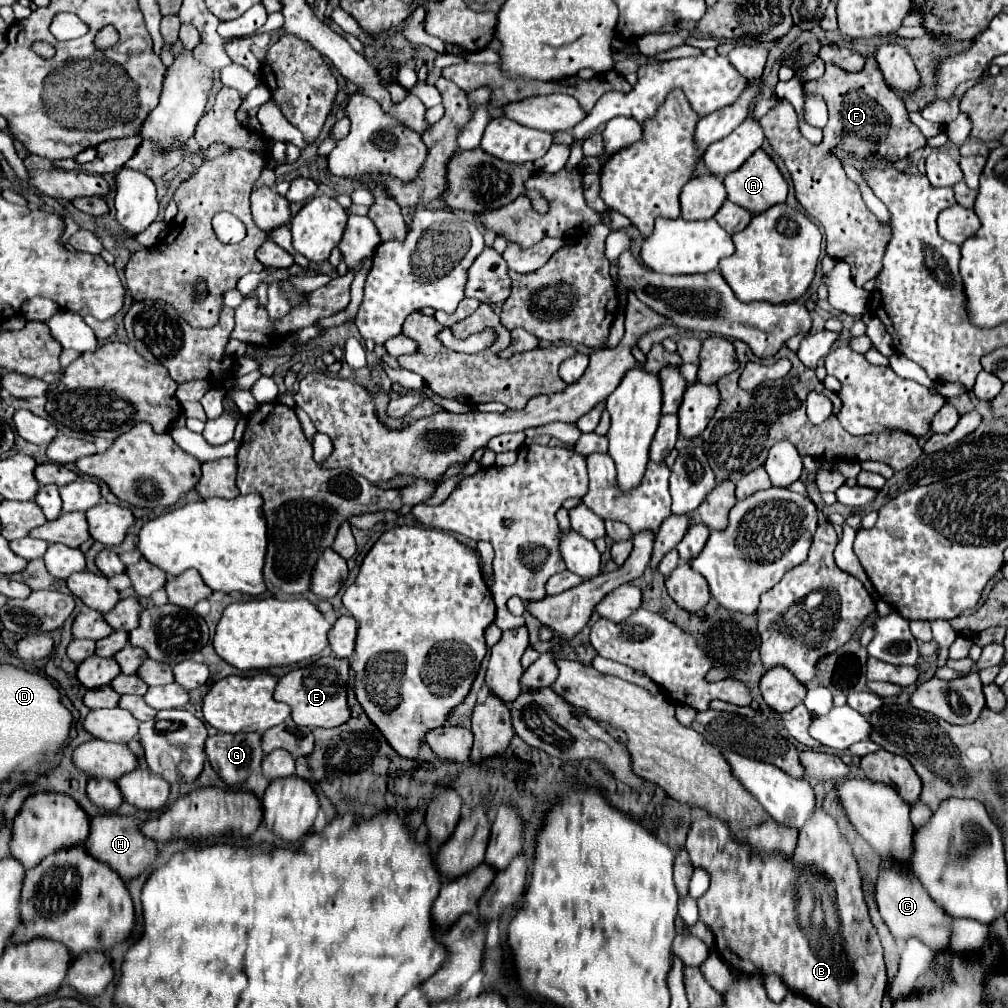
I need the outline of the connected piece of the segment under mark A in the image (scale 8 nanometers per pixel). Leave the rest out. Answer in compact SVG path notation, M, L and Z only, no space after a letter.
M756 150L738 170L726 174L724 186L728 192L728 200L750 210L752 214L764 212L774 204L786 202L786 194L788 194L788 182L784 180L784 176L778 170L778 166L774 164L774 160L764 150Z

